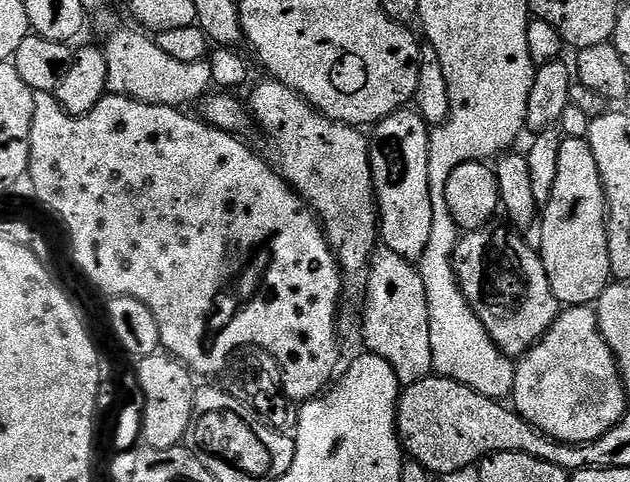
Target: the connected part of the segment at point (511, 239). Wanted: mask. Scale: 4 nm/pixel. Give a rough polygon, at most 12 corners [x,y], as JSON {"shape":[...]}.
{"shape":[[510,226],[460,238],[463,295],[508,357],[561,304],[538,250]]}

